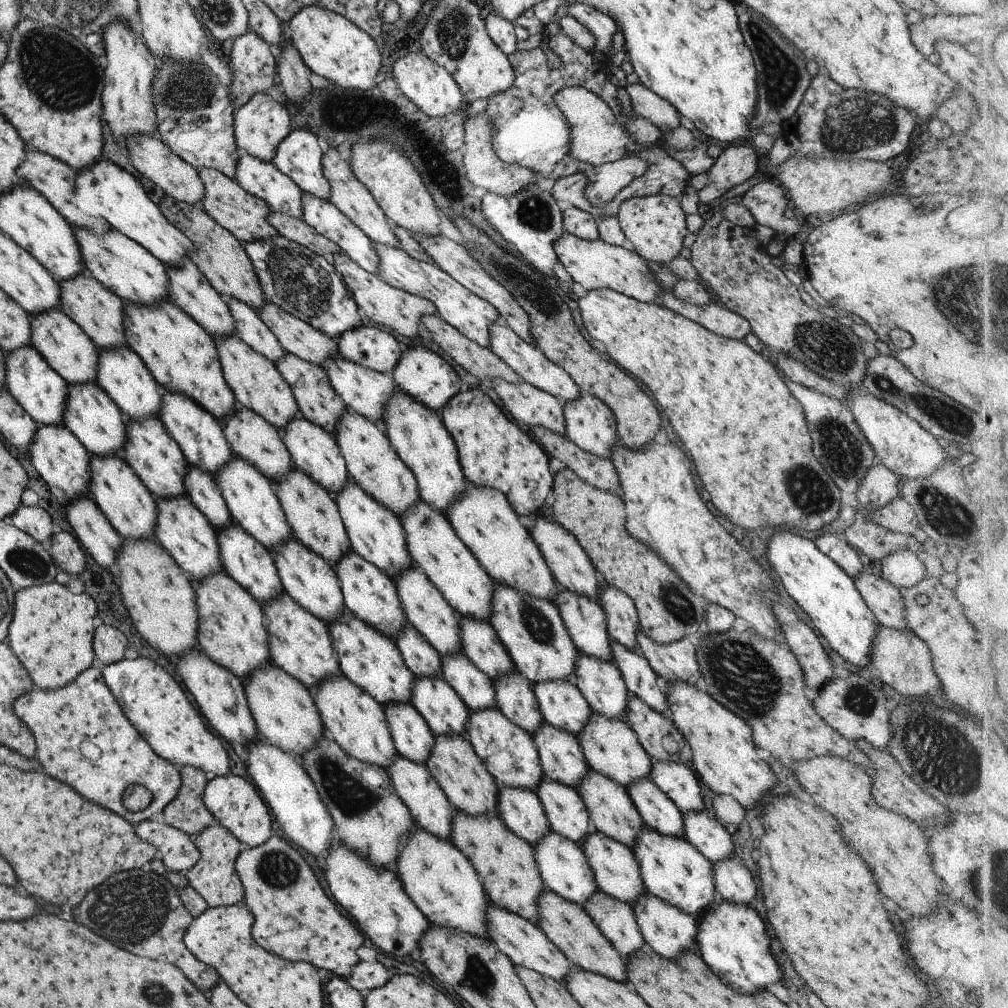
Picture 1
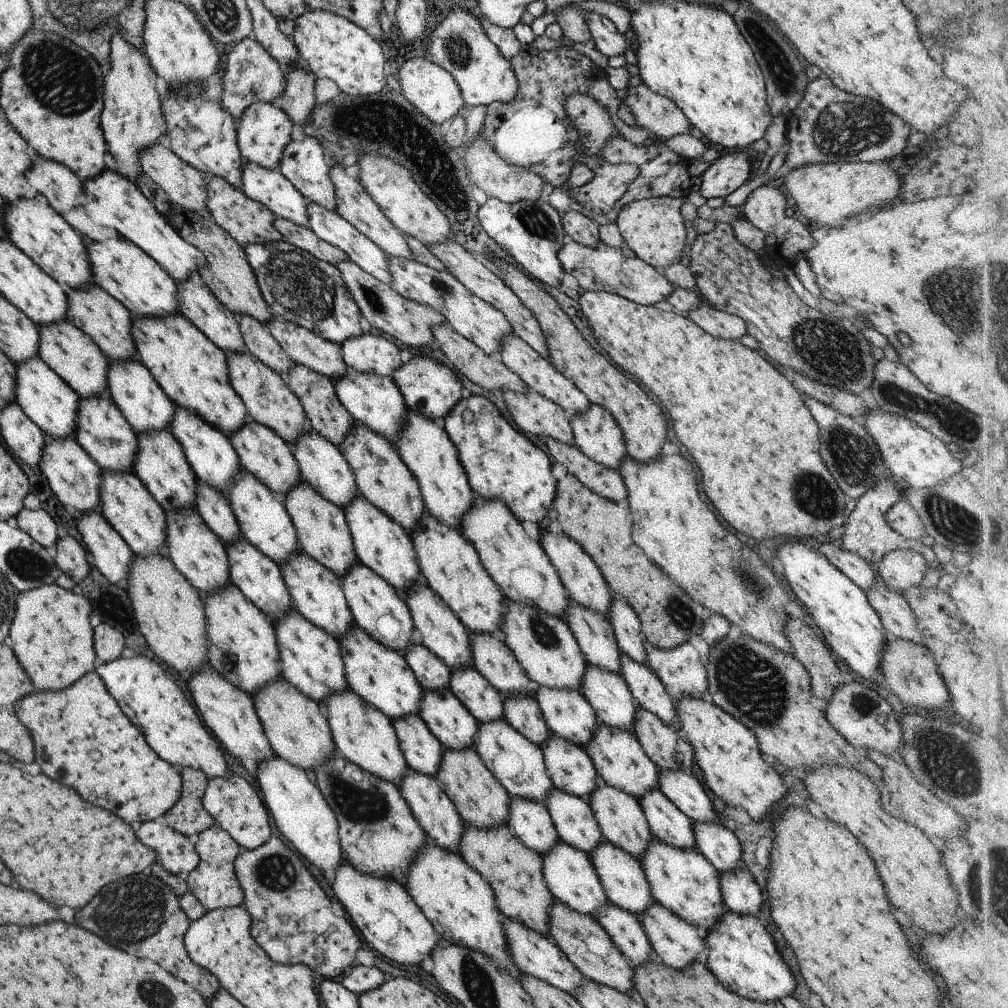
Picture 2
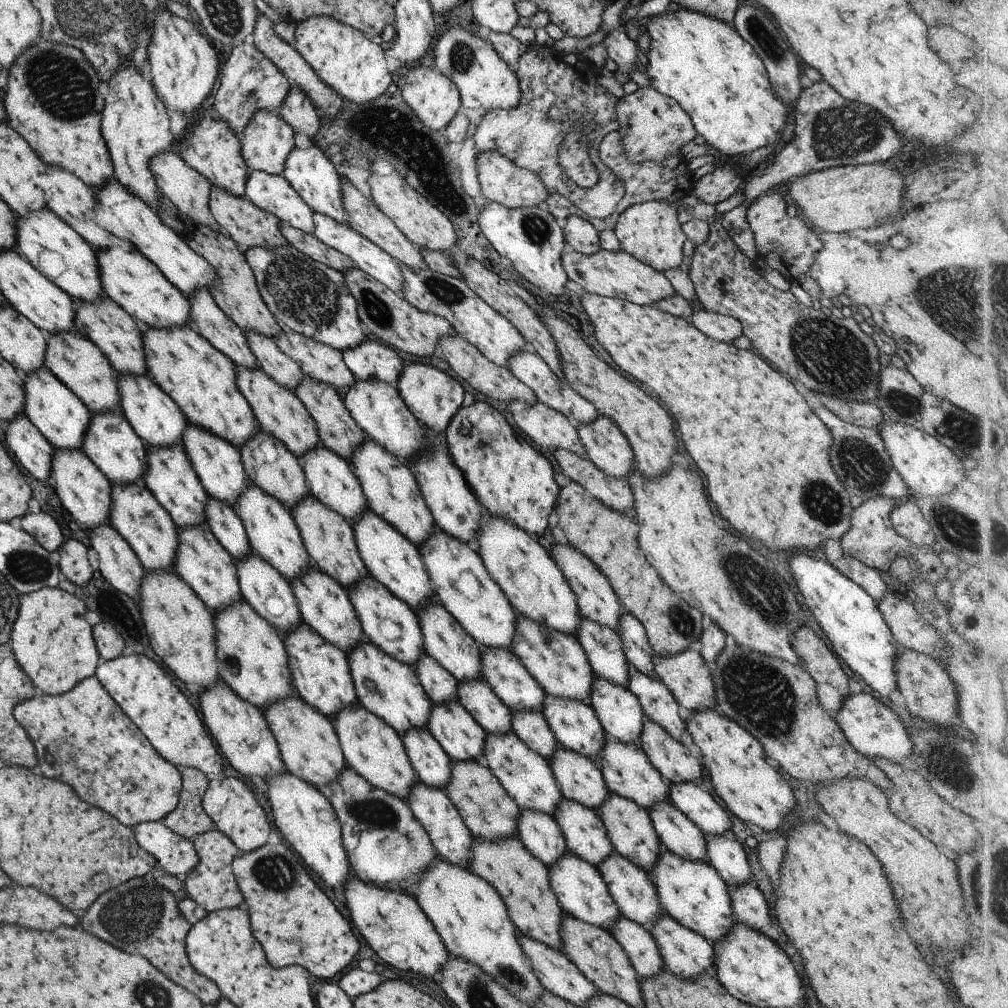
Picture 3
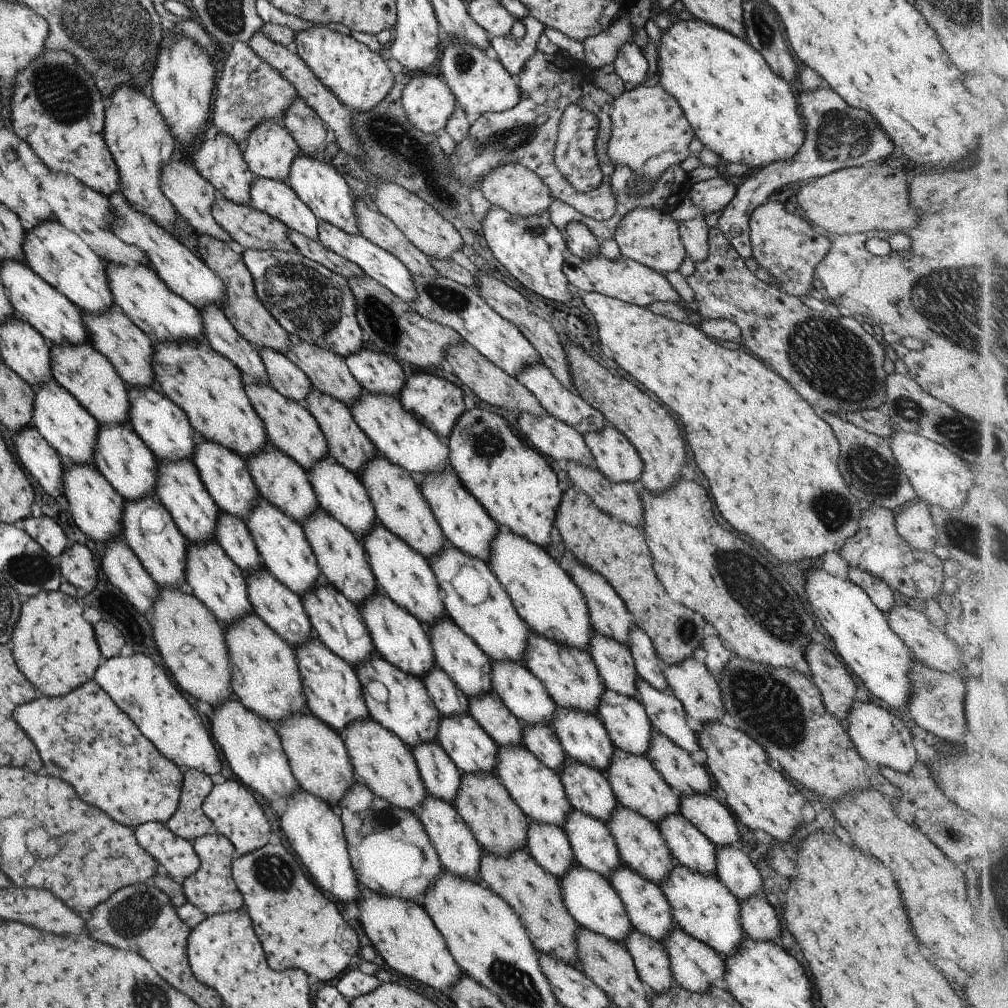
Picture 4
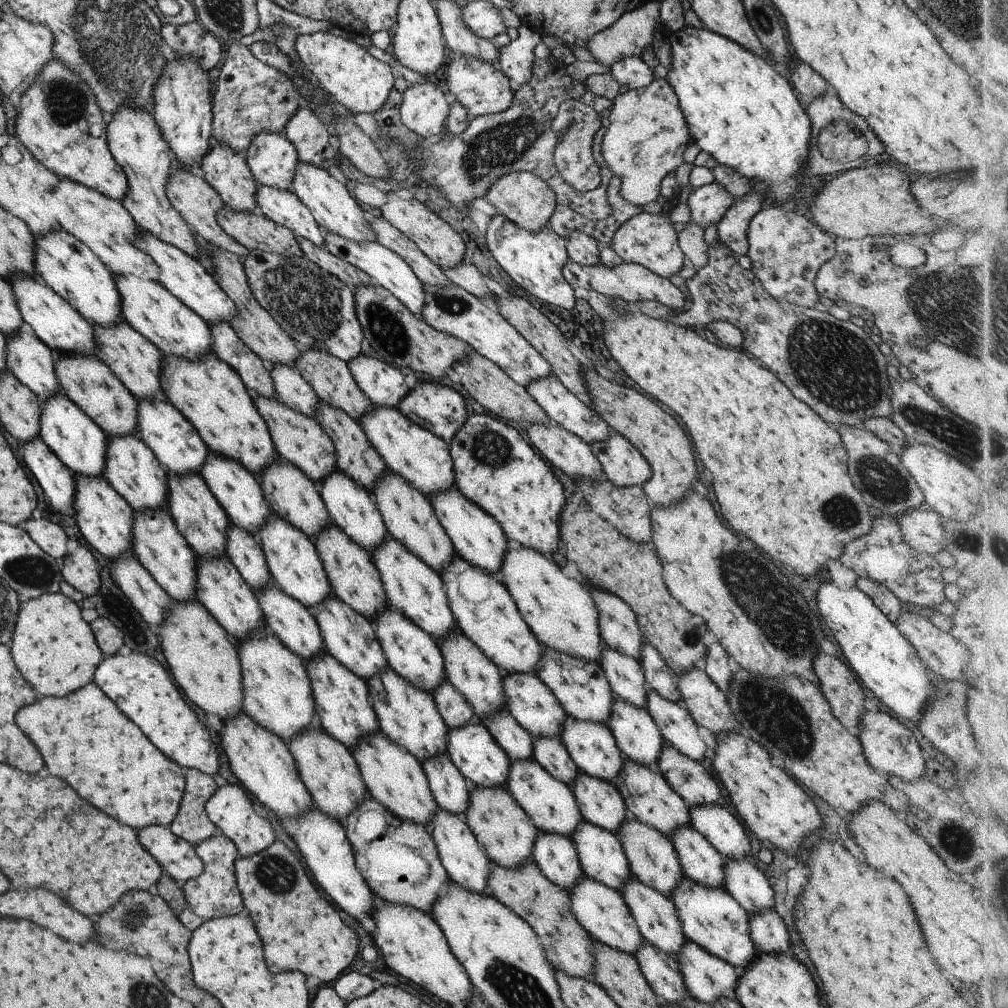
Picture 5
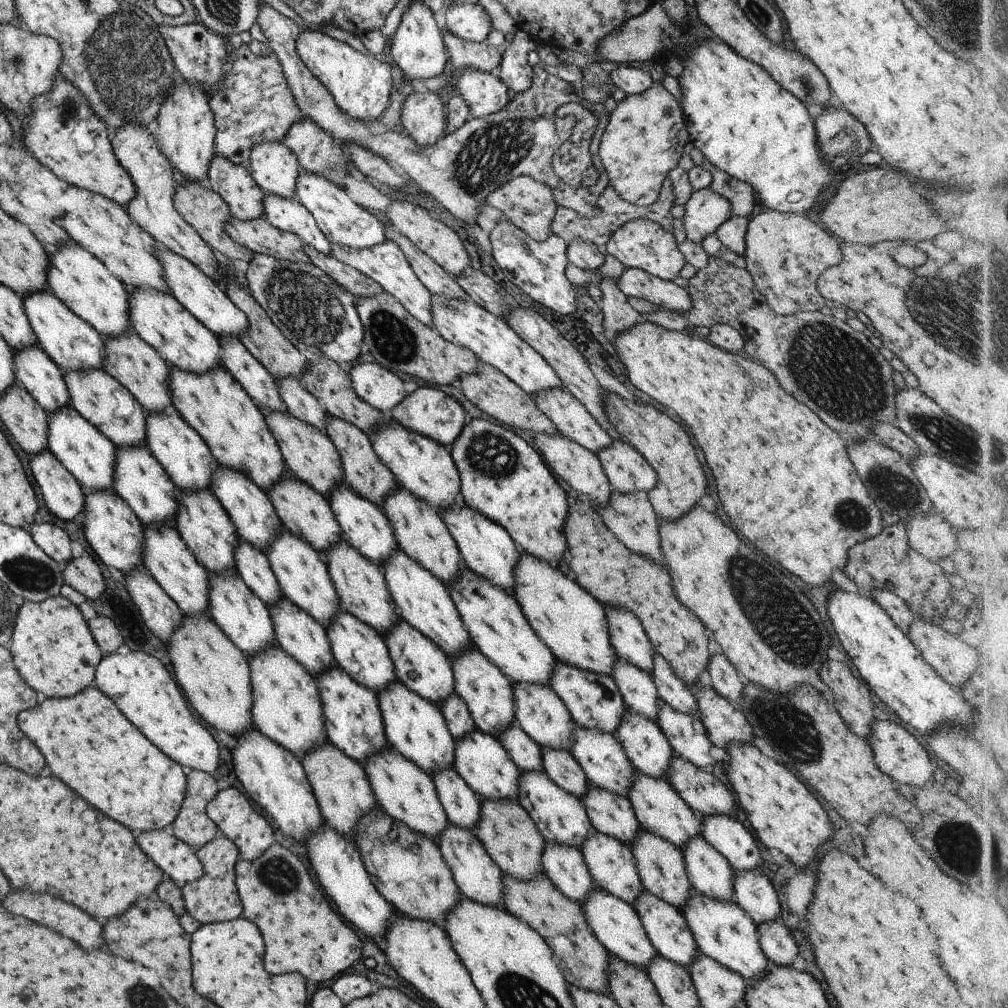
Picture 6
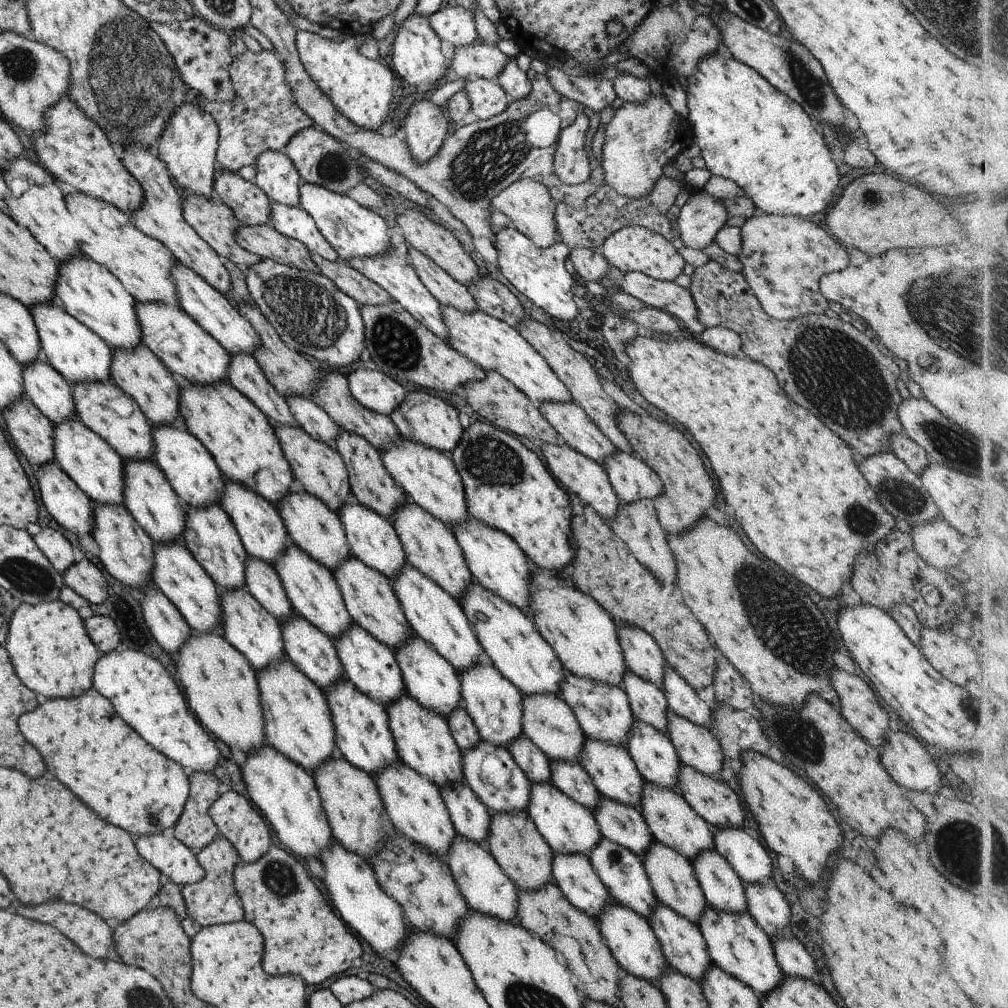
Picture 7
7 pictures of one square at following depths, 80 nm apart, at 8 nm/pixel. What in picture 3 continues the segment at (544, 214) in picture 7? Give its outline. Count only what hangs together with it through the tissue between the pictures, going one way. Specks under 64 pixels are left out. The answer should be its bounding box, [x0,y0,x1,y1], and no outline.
[475,150,549,209]

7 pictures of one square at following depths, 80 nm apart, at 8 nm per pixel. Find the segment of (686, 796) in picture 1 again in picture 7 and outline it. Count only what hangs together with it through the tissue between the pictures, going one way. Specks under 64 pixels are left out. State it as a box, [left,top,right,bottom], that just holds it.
[711,827,771,883]

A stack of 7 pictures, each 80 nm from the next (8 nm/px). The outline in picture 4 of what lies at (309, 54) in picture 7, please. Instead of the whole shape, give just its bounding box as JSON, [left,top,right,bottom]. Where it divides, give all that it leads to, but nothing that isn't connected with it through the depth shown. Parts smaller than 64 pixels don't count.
[294,25,396,111]

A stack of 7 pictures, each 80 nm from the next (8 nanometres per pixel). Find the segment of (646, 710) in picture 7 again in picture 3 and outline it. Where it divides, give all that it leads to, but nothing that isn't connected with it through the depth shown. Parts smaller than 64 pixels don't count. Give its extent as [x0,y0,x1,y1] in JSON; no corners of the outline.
[576,616,626,688]

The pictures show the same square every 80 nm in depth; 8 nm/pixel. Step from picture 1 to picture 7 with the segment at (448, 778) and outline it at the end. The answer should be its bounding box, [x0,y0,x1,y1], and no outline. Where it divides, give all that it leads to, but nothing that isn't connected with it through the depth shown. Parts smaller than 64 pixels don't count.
[484,811,552,891]

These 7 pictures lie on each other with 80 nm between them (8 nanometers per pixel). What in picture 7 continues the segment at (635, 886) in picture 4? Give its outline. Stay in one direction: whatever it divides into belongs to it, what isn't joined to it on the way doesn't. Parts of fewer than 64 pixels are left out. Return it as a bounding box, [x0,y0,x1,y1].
[645,901,711,982]

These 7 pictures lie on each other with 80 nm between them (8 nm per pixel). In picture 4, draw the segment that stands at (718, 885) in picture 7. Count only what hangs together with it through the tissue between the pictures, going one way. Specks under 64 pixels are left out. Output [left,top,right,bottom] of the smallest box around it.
[656,813,714,873]

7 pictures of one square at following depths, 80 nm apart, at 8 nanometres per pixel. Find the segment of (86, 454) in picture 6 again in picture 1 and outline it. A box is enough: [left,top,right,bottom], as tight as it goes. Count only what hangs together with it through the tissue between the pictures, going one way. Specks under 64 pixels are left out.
[4,345,67,425]

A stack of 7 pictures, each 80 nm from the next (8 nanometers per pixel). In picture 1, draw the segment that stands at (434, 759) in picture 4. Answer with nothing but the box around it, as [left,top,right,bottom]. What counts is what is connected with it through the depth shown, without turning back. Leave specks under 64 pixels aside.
[382,701,433,764]

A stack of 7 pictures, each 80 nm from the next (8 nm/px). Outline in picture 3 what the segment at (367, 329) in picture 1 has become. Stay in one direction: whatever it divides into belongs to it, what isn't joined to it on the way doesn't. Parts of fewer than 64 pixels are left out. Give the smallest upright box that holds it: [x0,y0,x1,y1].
[342,339,402,385]

